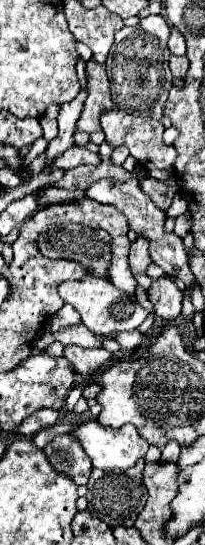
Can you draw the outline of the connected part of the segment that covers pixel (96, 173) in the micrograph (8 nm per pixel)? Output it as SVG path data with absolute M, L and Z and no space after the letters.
M105 141L99 145L99 157L101 163L99 165L85 165L85 167L75 167L65 171L63 179L59 183L49 185L47 189L41 191L41 197L37 197L41 201L41 207L47 205L55 205L55 203L69 203L69 201L77 201L85 195L87 187L91 185L91 181L99 181L105 177L113 177L117 181L127 181L131 177L141 177L141 171L125 171L121 169L121 165L115 165L111 161L113 155L113 147Z

